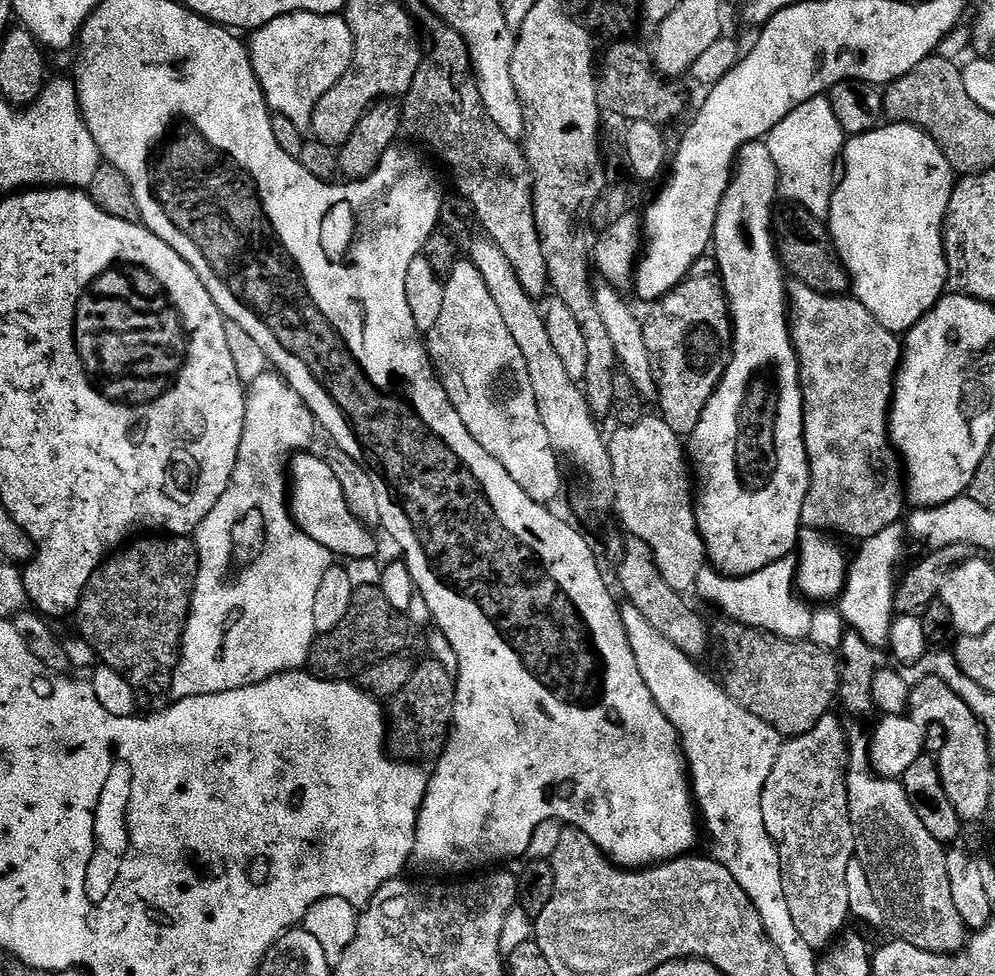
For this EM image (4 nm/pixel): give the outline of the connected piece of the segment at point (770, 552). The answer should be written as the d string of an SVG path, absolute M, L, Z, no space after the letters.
M755 140L750 142L746 146L740 148L740 153L736 156L736 162L734 165L734 171L732 174L732 180L728 183L728 189L726 194L722 198L722 206L718 210L718 218L716 219L716 235L714 237L714 264L718 269L718 275L721 280L724 281L724 292L728 295L728 307L732 311L732 329L734 331L734 343L730 349L730 359L727 361L724 376L720 379L720 384L716 388L716 392L710 398L710 402L706 402L706 410L702 410L702 418L698 422L698 426L692 432L690 437L690 456L696 464L700 467L700 480L698 476L698 499L696 500L696 521L698 522L698 530L702 534L704 539L704 550L707 559L711 561L713 565L719 571L723 572L725 576L737 577L737 576L749 576L754 574L758 570L762 570L766 566L770 566L770 562L778 562L783 556L793 555L797 551L800 542L800 529L802 527L802 506L806 502L806 494L808 493L808 487L810 486L810 466L808 465L808 447L804 445L804 387L800 385L800 358L796 352L796 345L792 342L792 326L790 323L790 309L788 307L788 284L784 276L786 277L786 268L780 259L779 251L776 247L776 238L774 235L774 223L772 224L772 207L776 204L776 196L778 200L778 193L780 192L780 171L778 166L774 162L774 154L770 154L767 143L764 140Z

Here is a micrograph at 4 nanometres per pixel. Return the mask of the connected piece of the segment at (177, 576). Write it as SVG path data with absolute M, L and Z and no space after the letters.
M152 534L149 537L149 540L133 539L123 550L105 559L90 578L76 607L74 620L80 623L79 635L93 648L103 667L118 670L141 697L160 700L172 691L180 647L184 645L188 611L192 608L192 595L200 573L200 555L195 539L187 536Z

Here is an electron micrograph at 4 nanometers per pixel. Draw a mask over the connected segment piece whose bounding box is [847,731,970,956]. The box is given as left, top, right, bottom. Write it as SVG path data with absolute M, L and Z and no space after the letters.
M849 731L848 737L848 809L850 810L850 818L852 819L852 829L856 835L856 855L855 859L862 862L862 870L866 870L866 878L870 878L870 887L874 889L874 898L878 898L878 902L882 902L882 910L887 927L892 927L891 935L893 937L910 942L910 946L918 946L918 950L926 950L927 952L936 952L940 956L963 952L969 939L970 929L964 924L962 914L958 914L958 906L954 902L954 890L950 886L950 878L946 870L946 862L948 861L948 852L945 845L940 844L934 834L929 834L926 826L922 826L922 822L918 819L918 814L914 814L914 806L910 806L910 798L906 798L906 790L900 780L886 780L876 775L872 770L872 764L868 761L868 742L869 737L864 736L860 732Z

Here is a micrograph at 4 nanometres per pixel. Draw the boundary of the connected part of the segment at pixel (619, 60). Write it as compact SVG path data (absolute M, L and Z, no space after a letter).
M625 38L611 45L608 57L604 60L604 68L599 69L596 89L601 113L621 116L625 122L635 120L655 121L660 126L667 126L671 120L676 120L684 112L688 100L679 88L679 83L669 82L662 78L654 63L651 51L631 44L631 39Z

